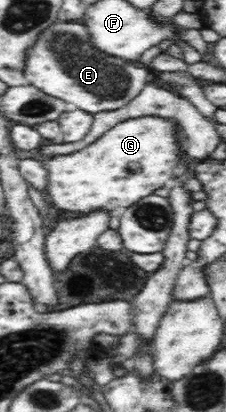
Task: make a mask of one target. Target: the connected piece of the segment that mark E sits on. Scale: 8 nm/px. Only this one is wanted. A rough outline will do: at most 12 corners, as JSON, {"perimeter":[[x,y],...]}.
{"perimeter":[[81,21],[53,23],[25,78],[92,115],[125,107],[154,78],[101,54]]}

